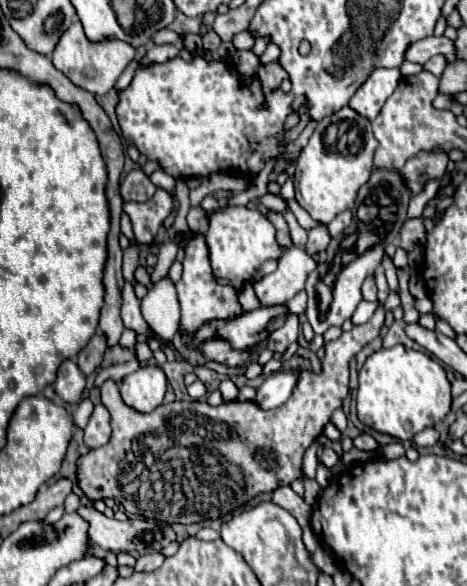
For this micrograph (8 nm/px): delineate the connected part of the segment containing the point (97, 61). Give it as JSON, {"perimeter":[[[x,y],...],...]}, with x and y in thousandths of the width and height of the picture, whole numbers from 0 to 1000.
{"perimeter":[[[161,32],[152,39],[152,46],[139,53],[139,60],[131,60],[109,104],[113,111],[139,125],[161,145],[195,155],[199,162],[221,162],[229,159],[255,135],[255,128],[268,121],[268,114],[285,104],[289,97],[289,84],[255,67],[216,67],[208,73],[199,73],[195,67],[186,67],[186,60],[178,56],[173,36]]]}

